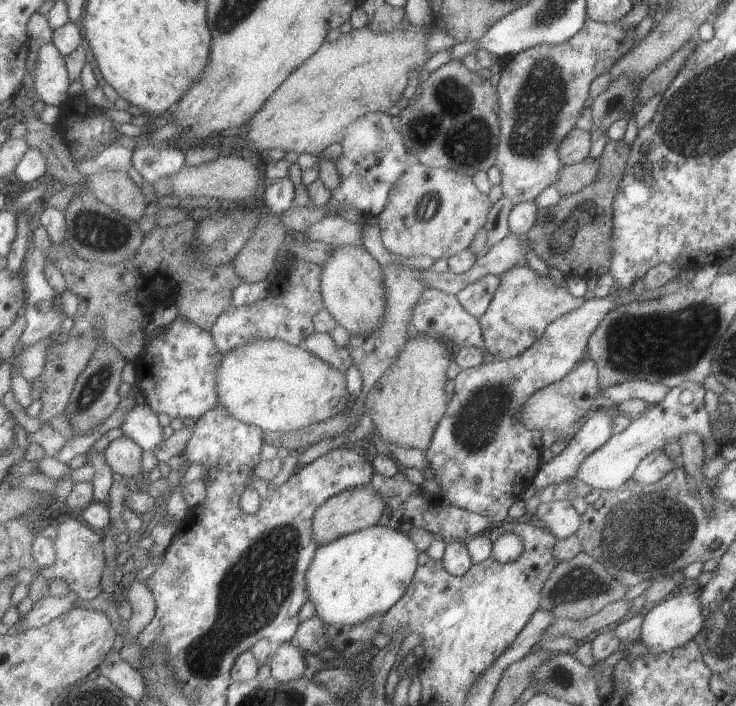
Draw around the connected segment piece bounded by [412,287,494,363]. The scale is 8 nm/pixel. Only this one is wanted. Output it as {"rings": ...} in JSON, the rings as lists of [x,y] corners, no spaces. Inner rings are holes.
{"rings":[[[427,287],[420,296],[414,308],[412,322],[419,333],[441,335],[444,340],[459,347],[475,346],[482,352],[482,363],[490,363],[494,358],[486,351],[482,339],[481,325],[478,320],[461,304],[457,295],[452,295],[442,290]]]}

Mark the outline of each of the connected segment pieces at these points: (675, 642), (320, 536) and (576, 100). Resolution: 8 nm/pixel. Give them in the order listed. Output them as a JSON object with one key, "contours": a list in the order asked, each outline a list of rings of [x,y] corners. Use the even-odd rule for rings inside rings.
{"contours":[[[[691,589],[682,591],[679,596],[673,596],[655,603],[643,616],[640,626],[639,642],[647,650],[647,653],[658,655],[681,646],[694,638],[697,631],[702,628],[703,615],[699,608],[697,591]]],[[[373,484],[350,488],[326,500],[314,516],[314,537],[318,546],[336,541],[342,536],[375,526],[383,516],[386,504]]],[[[587,17],[584,20],[583,26],[573,35],[569,40],[561,41],[559,44],[536,44],[535,46],[529,47],[528,49],[522,50],[521,52],[512,54],[509,57],[501,60],[501,70],[499,72],[500,77],[496,85],[498,89],[498,103],[500,104],[499,110],[499,124],[500,124],[500,136],[498,140],[497,152],[496,152],[496,164],[498,168],[501,180],[499,182],[502,190],[502,196],[509,198],[513,205],[522,203],[523,201],[534,201],[538,194],[549,185],[553,185],[556,181],[558,170],[560,169],[559,157],[557,156],[557,145],[559,141],[575,126],[575,120],[577,120],[578,114],[583,108],[583,102],[587,98],[587,89],[589,84],[594,78],[597,78],[600,74],[607,74],[613,63],[626,52],[632,49],[635,39],[635,27],[623,27],[621,21],[602,23],[591,20]]]]}

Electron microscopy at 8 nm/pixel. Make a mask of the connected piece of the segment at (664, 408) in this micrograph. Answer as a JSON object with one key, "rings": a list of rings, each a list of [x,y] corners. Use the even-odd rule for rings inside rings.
{"rings":[[[683,381],[676,387],[670,388],[659,404],[651,406],[651,410],[636,420],[631,420],[621,433],[611,434],[599,448],[582,460],[576,477],[592,487],[594,491],[615,490],[626,480],[632,478],[638,462],[645,458],[646,454],[653,449],[661,449],[667,441],[677,440],[680,434],[688,432],[701,435],[703,439],[712,436],[709,423],[710,414],[703,406],[705,391],[701,383],[691,381]]]}

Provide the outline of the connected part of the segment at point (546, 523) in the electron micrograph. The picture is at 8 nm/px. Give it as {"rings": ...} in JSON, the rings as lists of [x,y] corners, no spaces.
{"rings":[[[567,501],[539,503],[532,517],[556,539],[564,539],[580,528],[581,515]]]}

